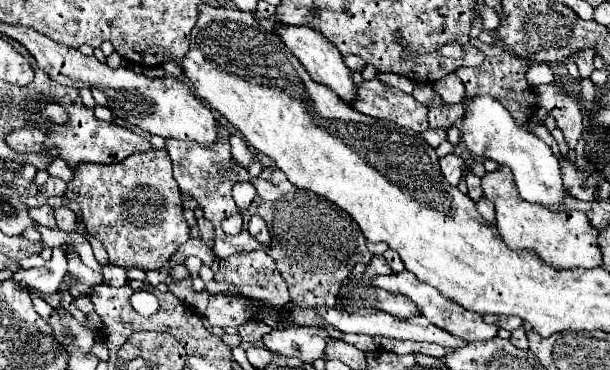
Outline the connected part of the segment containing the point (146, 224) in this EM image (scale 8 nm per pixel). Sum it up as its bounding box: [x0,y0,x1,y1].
[64,150,188,270]

